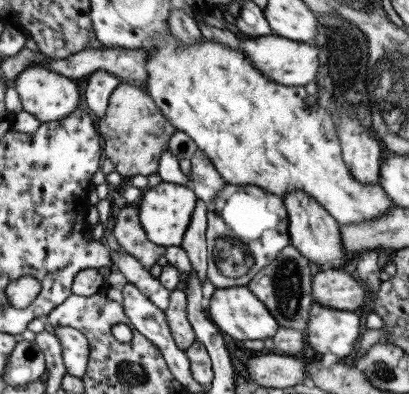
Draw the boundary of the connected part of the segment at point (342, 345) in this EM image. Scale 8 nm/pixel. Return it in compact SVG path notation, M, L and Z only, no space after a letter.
M311 304L304 339L314 351L344 358L352 352L358 336L360 320L352 311Z

